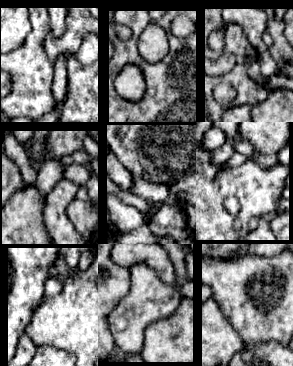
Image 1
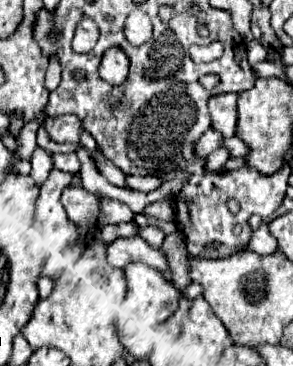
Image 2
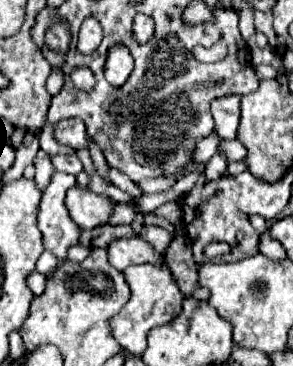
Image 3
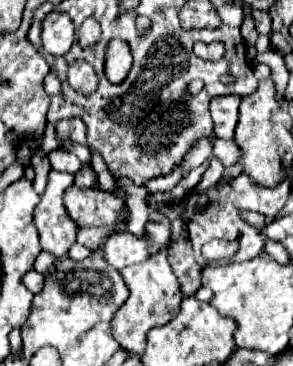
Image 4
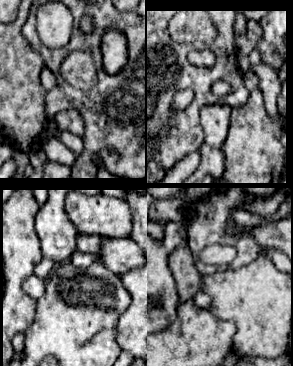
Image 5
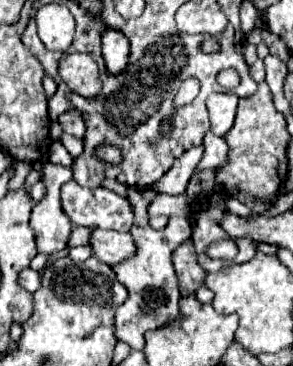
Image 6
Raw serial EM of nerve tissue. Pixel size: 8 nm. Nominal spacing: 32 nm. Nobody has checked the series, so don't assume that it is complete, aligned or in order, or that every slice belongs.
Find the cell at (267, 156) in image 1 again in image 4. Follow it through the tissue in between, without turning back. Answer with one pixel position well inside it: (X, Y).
(264, 136)

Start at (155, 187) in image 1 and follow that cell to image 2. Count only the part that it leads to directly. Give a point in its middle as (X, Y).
(150, 183)

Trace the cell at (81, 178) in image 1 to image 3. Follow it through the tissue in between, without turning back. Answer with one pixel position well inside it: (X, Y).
(71, 164)

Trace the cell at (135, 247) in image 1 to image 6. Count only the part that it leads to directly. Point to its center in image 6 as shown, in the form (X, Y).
(112, 247)

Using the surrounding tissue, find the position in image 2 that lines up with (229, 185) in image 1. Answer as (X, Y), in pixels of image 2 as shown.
(230, 186)

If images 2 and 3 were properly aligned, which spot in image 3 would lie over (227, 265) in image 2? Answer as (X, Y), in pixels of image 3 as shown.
(231, 268)

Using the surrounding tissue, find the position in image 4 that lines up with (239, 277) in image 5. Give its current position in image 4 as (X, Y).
(242, 272)

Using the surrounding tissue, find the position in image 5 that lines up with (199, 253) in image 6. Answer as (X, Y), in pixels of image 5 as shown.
(196, 258)

